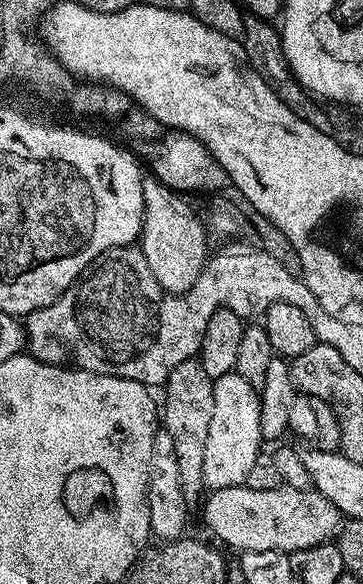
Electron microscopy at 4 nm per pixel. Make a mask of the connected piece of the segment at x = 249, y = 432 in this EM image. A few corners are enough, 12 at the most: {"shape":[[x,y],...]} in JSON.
{"shape":[[214,379],[204,487],[242,486],[261,452],[259,391]]}

